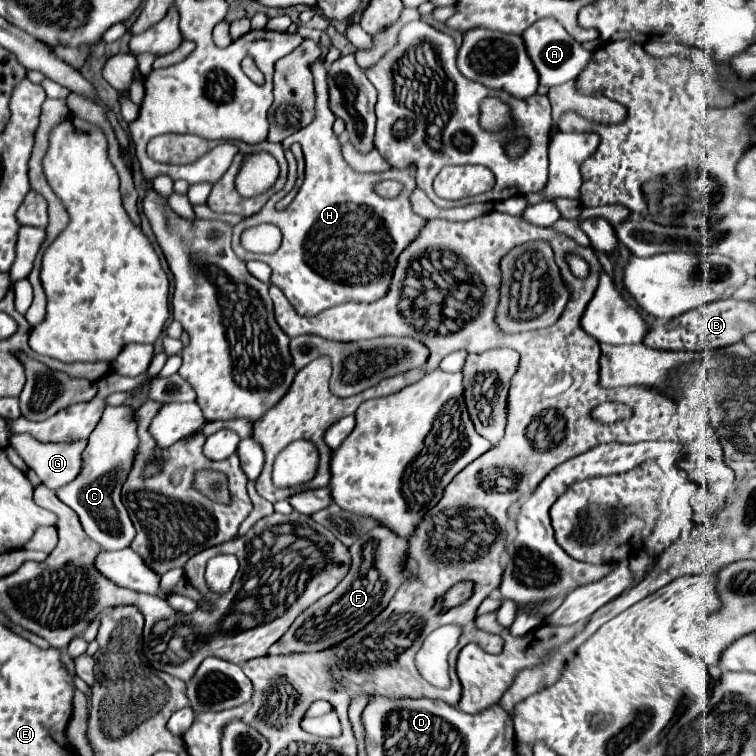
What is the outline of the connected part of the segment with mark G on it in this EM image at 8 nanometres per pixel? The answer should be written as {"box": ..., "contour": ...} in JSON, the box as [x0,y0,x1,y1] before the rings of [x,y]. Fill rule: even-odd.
{"box":[10,434,88,490],"contour":[[[12,434],[10,446],[32,468],[40,482],[50,490],[70,484],[82,468],[82,452],[88,440],[74,442],[40,442],[28,434]]]}

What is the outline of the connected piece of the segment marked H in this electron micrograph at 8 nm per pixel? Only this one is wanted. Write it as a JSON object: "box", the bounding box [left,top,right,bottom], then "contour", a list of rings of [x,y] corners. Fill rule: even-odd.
{"box":[232,58,426,316],"contour":[[[324,58],[312,64],[316,88],[316,118],[290,138],[302,146],[306,160],[306,178],[294,202],[278,212],[268,202],[258,214],[244,218],[234,226],[232,250],[244,262],[260,260],[272,268],[270,284],[278,286],[300,316],[314,316],[330,306],[344,302],[376,302],[386,296],[396,260],[412,240],[422,232],[426,218],[412,210],[410,194],[416,188],[416,168],[390,168],[386,172],[356,172],[342,158],[342,146],[332,132],[336,116],[328,108],[326,64]],[[380,180],[398,180],[404,184],[402,194],[394,200],[380,198],[372,186]],[[270,222],[280,228],[282,244],[276,254],[252,254],[240,246],[240,234],[256,224]]]}

